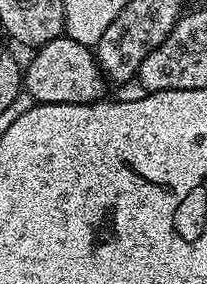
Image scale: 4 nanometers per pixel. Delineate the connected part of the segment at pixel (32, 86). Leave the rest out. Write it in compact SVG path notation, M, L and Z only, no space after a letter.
M60 37L38 48L32 55L35 56L32 57L31 64L27 63L25 67L25 91L32 95L36 104L97 103L104 98L105 76L91 47Z

